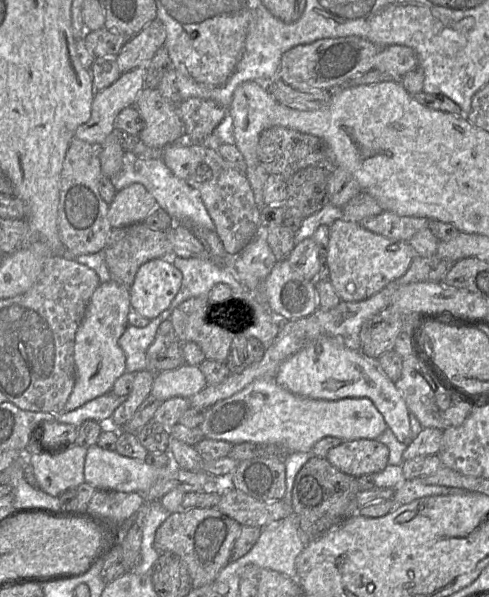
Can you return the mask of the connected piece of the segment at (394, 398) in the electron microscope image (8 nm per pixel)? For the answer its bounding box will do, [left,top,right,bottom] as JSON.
[275,336,413,445]

